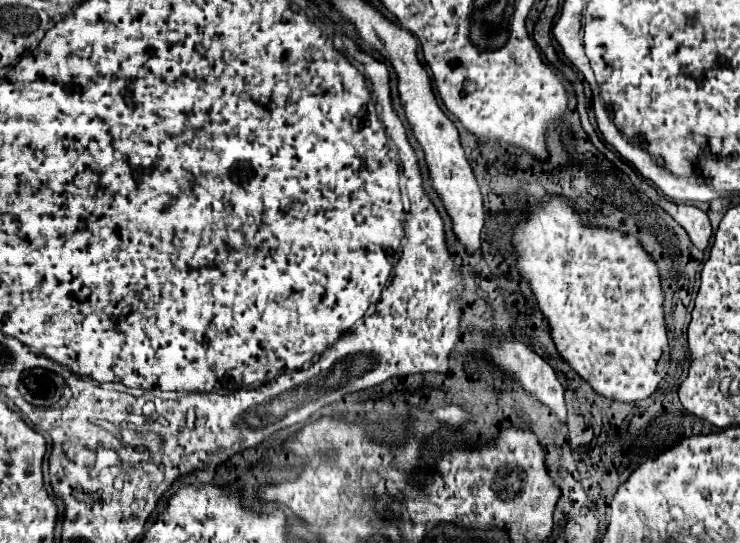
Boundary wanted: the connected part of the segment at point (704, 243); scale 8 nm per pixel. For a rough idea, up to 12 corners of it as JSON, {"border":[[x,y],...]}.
{"border":[[656,201],[698,249],[712,237],[710,219],[694,205]]}

